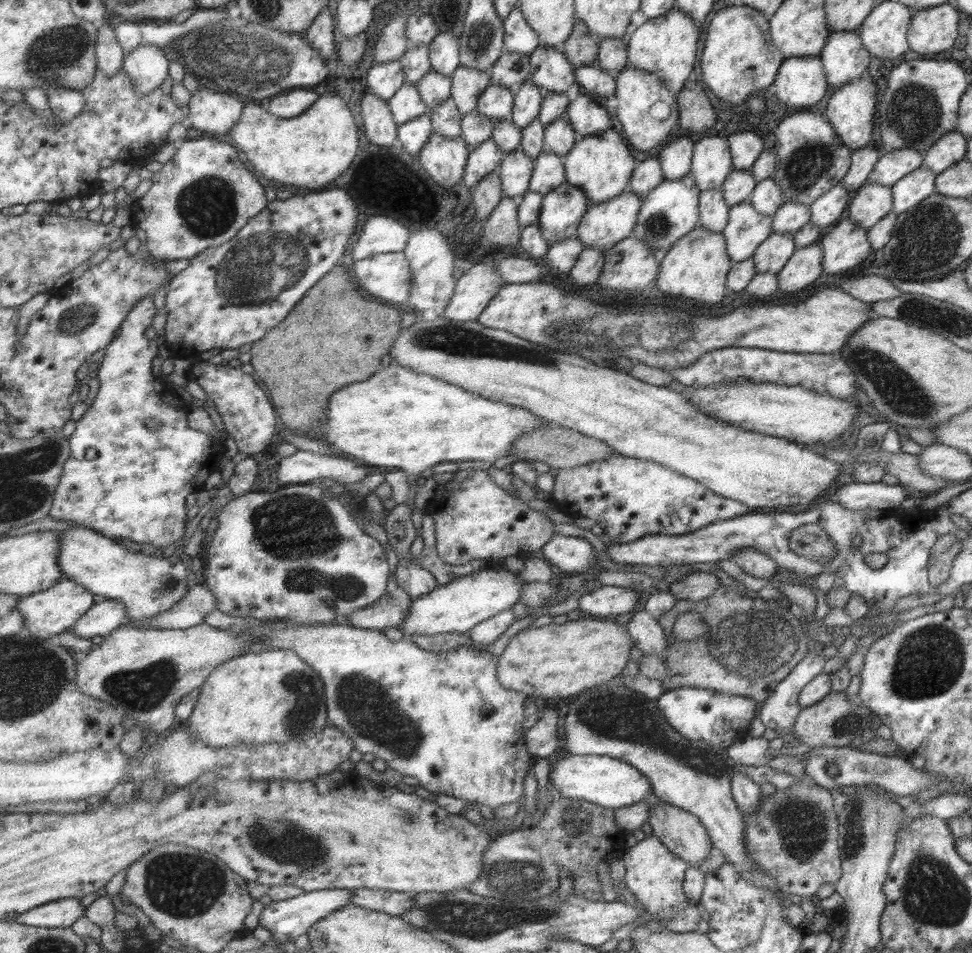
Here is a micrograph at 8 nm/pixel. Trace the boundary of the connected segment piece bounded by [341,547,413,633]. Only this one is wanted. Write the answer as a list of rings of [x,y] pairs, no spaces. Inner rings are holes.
[[[387,547],[384,553],[391,575],[388,577],[388,585],[383,596],[375,600],[375,603],[341,619],[345,624],[365,630],[379,630],[383,633],[386,628],[395,628],[405,620],[413,600],[393,581],[392,572],[398,561],[396,552]]]

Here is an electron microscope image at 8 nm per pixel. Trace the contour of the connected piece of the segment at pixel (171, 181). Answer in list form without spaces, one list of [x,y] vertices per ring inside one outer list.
[[[211,138],[188,139],[177,142],[176,145],[175,154],[163,164],[159,172],[152,174],[149,190],[136,199],[139,214],[131,216],[134,227],[145,232],[145,246],[149,256],[155,260],[192,259],[205,248],[219,246],[235,236],[249,218],[255,216],[267,204],[261,184],[239,160],[241,154],[233,146]]]

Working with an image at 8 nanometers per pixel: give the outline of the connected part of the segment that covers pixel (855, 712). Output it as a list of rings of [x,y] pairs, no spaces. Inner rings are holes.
[[[829,692],[815,704],[800,707],[799,714],[793,724],[792,738],[798,744],[806,744],[810,747],[847,747],[847,744],[857,736],[861,736],[863,731],[873,730],[871,725],[873,717],[871,712],[860,700],[849,701],[845,697],[845,692]]]

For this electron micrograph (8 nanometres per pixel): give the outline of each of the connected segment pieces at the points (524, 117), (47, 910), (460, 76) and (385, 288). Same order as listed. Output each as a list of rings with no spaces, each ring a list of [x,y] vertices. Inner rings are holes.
[[[530,78],[524,80],[519,90],[514,93],[511,121],[520,129],[535,120],[543,100],[543,88],[537,86]]]
[[[65,898],[40,904],[31,910],[16,915],[19,924],[43,928],[70,927],[74,920],[84,914],[79,898]]]
[[[459,65],[450,74],[450,97],[461,116],[476,108],[480,92],[490,83],[488,71]]]
[[[403,252],[381,253],[357,260],[353,272],[369,294],[393,304],[408,302],[412,272]]]

